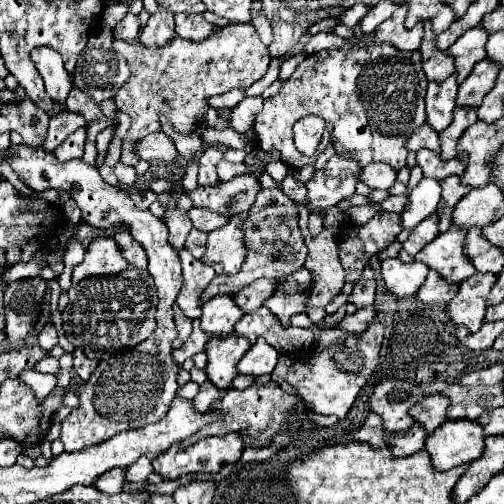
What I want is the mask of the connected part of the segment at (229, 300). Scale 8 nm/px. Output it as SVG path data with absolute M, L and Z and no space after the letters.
M214 296L212 300L208 300L208 304L202 306L200 326L212 336L226 336L228 332L232 332L240 316L244 316L244 310L236 308L234 296Z

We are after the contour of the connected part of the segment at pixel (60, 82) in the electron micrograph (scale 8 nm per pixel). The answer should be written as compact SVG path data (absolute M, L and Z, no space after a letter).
M34 48L32 62L42 74L50 98L56 102L64 102L68 92L72 90L72 78L64 68L64 62L60 60L60 54L52 48Z

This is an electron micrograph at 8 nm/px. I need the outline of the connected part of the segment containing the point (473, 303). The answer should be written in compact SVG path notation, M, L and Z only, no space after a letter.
M476 272L464 284L460 284L460 292L448 304L448 316L454 324L464 324L470 332L480 330L484 312L486 312L486 298L496 284L498 276L488 276Z

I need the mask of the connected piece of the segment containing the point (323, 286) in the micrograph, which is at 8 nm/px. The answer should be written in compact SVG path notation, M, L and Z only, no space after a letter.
M296 203L296 205L299 215L298 224L308 246L308 258L304 266L310 270L314 278L314 288L311 290L307 304L310 307L325 308L330 300L334 300L342 292L344 276L346 276L338 258L336 234L324 228L318 236L310 236L307 226L310 212L301 204Z

